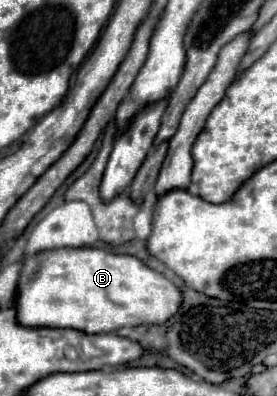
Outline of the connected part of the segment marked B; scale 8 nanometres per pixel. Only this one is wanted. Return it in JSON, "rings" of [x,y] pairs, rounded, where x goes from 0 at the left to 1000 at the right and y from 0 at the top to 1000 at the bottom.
{"rings":[[[224,626],[130,641],[87,667],[58,737],[65,813],[79,823],[274,828],[310,843],[419,838],[433,828],[477,828],[505,818],[592,818],[643,788],[664,763],[650,727],[614,702],[534,677],[491,646],[404,641],[361,626]]]}

